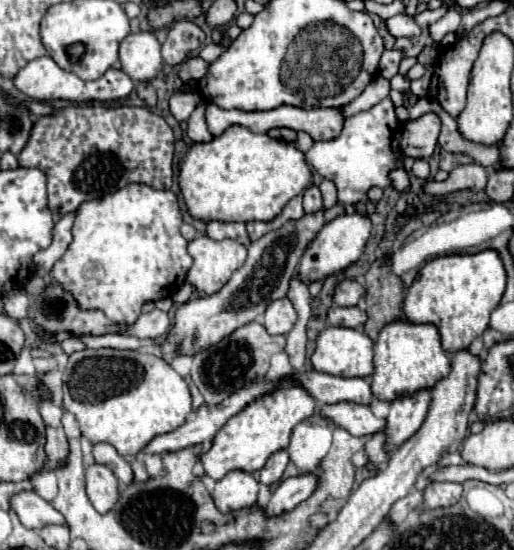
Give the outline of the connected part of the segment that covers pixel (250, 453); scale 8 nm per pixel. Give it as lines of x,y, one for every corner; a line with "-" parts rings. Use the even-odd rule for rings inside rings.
284,379
274,393
264,395
254,403
250,403
248,407
244,407
244,411
234,415
214,435
212,447
198,457
198,461
204,465
204,475
218,481
234,469
248,473
260,471
272,453
288,447
290,431
294,429
294,425
314,415
314,411
316,411
316,401
312,399
312,395
304,387

